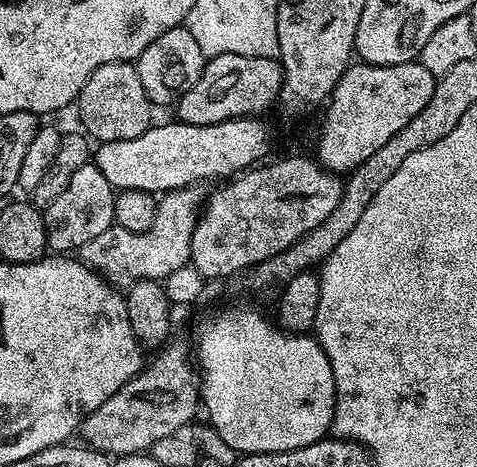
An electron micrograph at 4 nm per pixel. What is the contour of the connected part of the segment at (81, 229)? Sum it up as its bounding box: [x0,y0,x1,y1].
[42,164,116,252]

